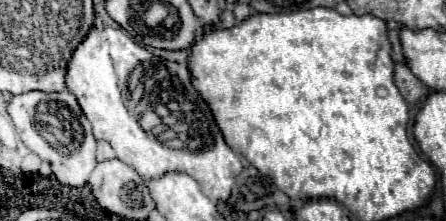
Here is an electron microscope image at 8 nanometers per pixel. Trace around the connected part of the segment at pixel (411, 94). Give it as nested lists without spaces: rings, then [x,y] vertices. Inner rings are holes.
[[[396,64],[394,70],[394,84],[398,86],[400,94],[404,96],[404,100],[408,104],[416,104],[420,102],[420,98],[424,98],[426,94],[430,94],[430,88],[426,88],[412,72],[406,64]]]

